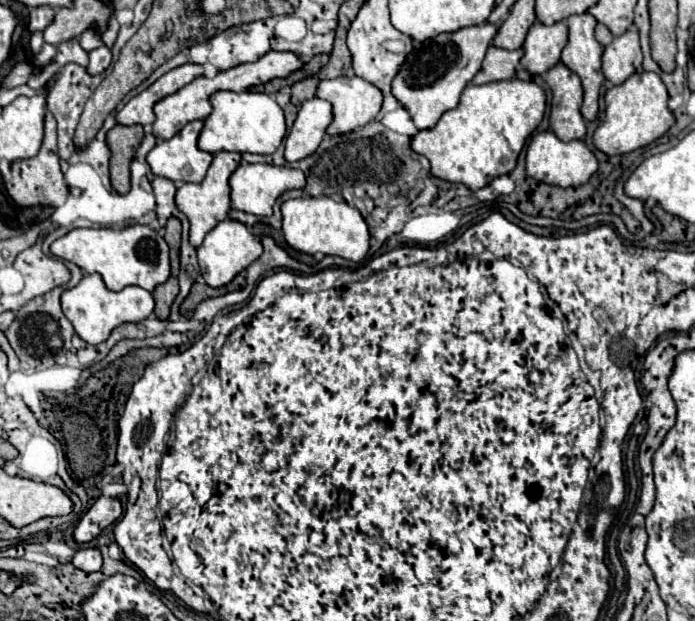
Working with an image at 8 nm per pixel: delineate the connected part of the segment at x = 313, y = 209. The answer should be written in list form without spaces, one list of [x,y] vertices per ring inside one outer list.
[[[303,190],[303,195],[299,198],[288,199],[282,203],[282,231],[286,237],[286,243],[302,253],[314,255],[338,255],[350,261],[362,261],[368,253],[368,225],[360,211],[356,207],[350,207],[342,199],[332,199],[322,195],[320,197],[310,197]]]

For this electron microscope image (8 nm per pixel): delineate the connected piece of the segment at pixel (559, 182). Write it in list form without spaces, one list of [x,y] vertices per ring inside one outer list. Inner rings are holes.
[[[542,131],[532,137],[526,151],[526,173],[542,183],[556,187],[578,187],[584,185],[598,169],[598,161],[594,153],[586,147],[584,141],[562,141],[552,131]]]

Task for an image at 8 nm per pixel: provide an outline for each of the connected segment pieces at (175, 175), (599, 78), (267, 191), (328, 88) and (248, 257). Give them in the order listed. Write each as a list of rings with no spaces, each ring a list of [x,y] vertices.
[[[190,121],[172,139],[156,143],[146,157],[152,173],[172,181],[200,183],[214,159],[210,153],[198,149],[198,135],[202,127],[204,121]]]
[[[590,13],[572,15],[572,17],[568,19],[570,37],[568,37],[568,43],[566,43],[564,51],[562,51],[562,63],[582,79],[582,87],[584,87],[582,115],[584,115],[584,119],[588,119],[588,121],[594,121],[594,119],[596,119],[596,113],[598,113],[598,95],[600,95],[600,87],[602,87],[602,83],[604,83],[604,75],[602,75],[602,69],[600,69],[600,57],[602,57],[604,47],[602,47],[602,45],[596,41],[596,37],[594,37],[596,23],[598,23],[598,21],[596,21]]]
[[[242,161],[238,165],[238,169],[232,173],[230,177],[230,197],[232,197],[232,207],[244,213],[252,213],[252,215],[272,215],[272,207],[276,203],[276,199],[290,189],[304,189],[306,185],[306,177],[300,169],[292,169],[292,167],[276,167],[276,165],[268,165],[268,163],[256,163],[250,165],[246,161]]]
[[[354,73],[342,75],[338,79],[330,79],[330,81],[322,81],[318,87],[316,97],[326,99],[332,103],[334,109],[334,121],[328,127],[328,135],[340,135],[340,133],[350,133],[358,127],[364,127],[368,121],[372,121],[380,107],[382,107],[382,91],[378,87],[374,87],[372,83],[356,77]]]
[[[224,219],[206,235],[202,245],[198,247],[200,273],[210,287],[222,287],[228,285],[240,271],[244,271],[260,255],[262,255],[262,243],[240,221]]]

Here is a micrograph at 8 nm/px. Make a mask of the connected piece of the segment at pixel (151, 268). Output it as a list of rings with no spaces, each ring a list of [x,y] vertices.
[[[132,225],[126,229],[72,229],[70,233],[54,241],[50,251],[64,261],[76,263],[82,273],[98,273],[110,291],[120,291],[128,285],[138,285],[146,291],[154,291],[170,277],[168,245],[160,233],[152,231],[146,225]]]

